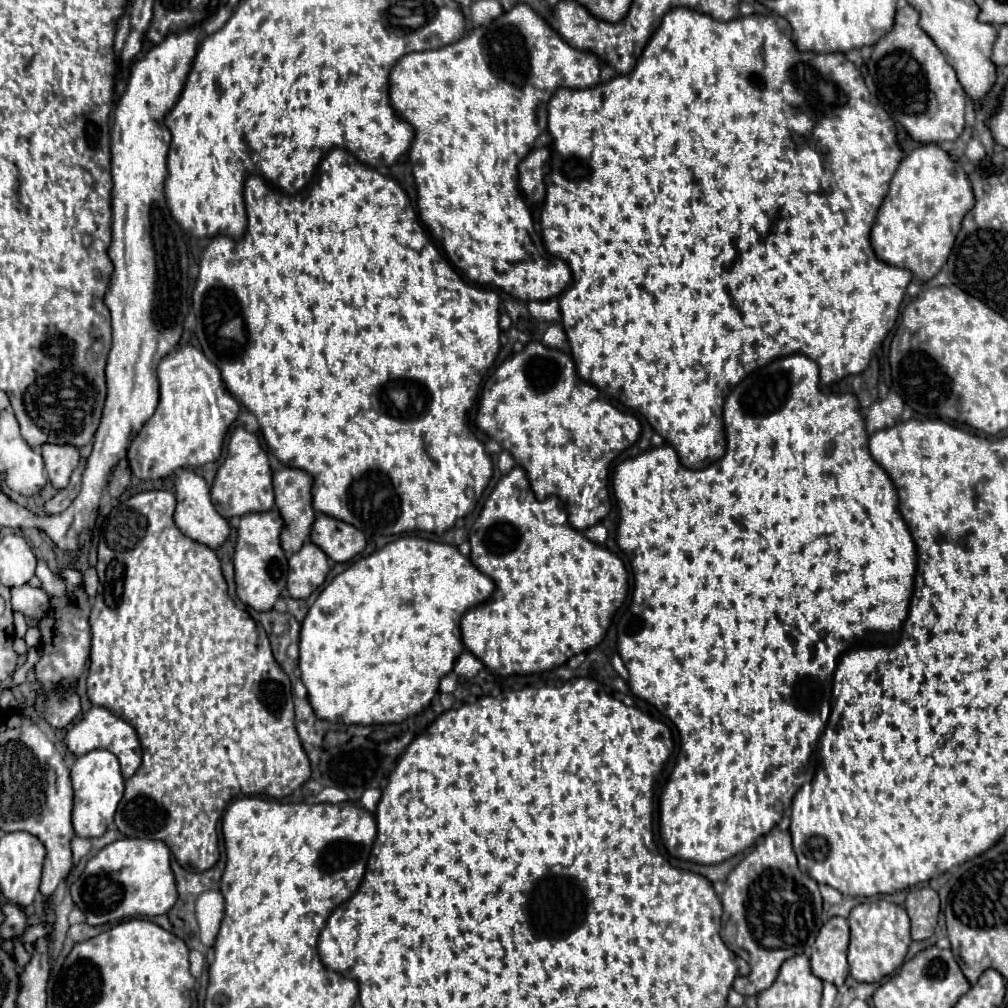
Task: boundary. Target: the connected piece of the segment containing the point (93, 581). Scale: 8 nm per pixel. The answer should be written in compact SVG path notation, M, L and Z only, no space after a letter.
M89 567L85 573L91 573L85 575L84 578L84 588L91 600L97 594L99 579L98 579L98 575L96 574L97 573L96 569L94 567Z

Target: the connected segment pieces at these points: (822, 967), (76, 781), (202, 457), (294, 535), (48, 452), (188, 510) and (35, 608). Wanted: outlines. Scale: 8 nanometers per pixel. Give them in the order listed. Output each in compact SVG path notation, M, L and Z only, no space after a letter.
M842 916L830 918L820 928L810 956L812 972L820 980L832 982L836 986L844 984L848 976L848 962L846 962L848 940L850 940L850 926L848 920Z
M92 750L74 762L70 770L70 778L74 786L72 826L76 836L84 836L84 838L102 836L108 824L114 820L118 802L124 796L124 778L120 774L118 758L108 750Z
M192 344L178 346L160 362L158 380L160 404L128 450L132 474L142 480L166 478L176 468L198 468L218 460L224 436L240 412L240 404L226 390L218 366Z
M282 468L274 472L274 492L276 492L276 506L282 510L284 530L282 530L282 548L286 554L298 552L304 542L310 538L310 526L314 524L314 508L312 508L312 486L314 478L306 474L306 470L298 468Z
M44 444L42 446L42 458L46 462L48 478L54 488L66 488L70 482L72 472L78 468L80 462L80 452L74 446L52 446Z
M186 468L176 480L176 498L178 498L178 504L176 504L176 512L174 512L174 522L182 530L182 534L186 534L188 538L192 538L200 544L210 546L212 550L218 550L222 546L222 542L228 538L230 526L216 512L216 508L212 504L210 486L206 484L206 480L202 476L198 476L194 470Z
M26 584L20 588L10 588L10 594L12 594L12 608L20 610L24 616L40 620L46 616L46 610L50 610L50 598L42 588Z

